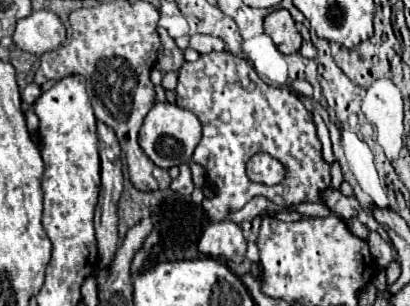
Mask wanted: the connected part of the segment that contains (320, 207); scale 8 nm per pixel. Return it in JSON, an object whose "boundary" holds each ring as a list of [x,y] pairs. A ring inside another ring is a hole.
{"boundary":[[[302,203],[302,205],[296,205],[292,209],[298,211],[298,213],[308,215],[308,217],[326,217],[326,215],[332,213],[330,207],[324,205],[324,203]]]}

